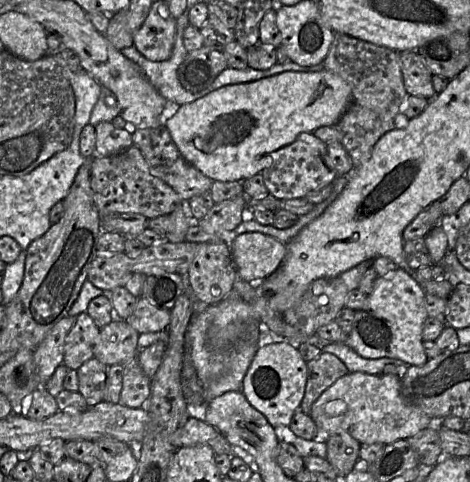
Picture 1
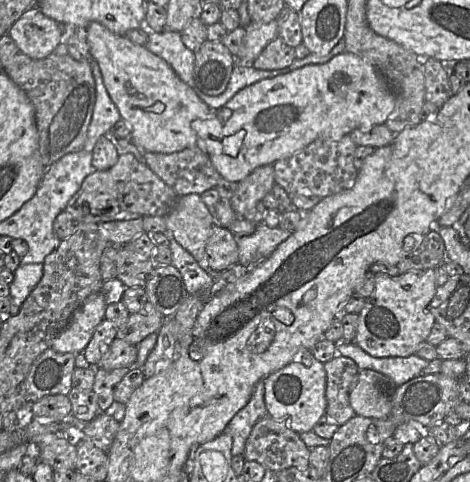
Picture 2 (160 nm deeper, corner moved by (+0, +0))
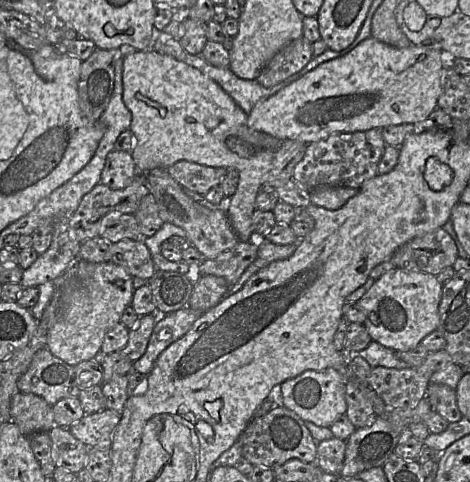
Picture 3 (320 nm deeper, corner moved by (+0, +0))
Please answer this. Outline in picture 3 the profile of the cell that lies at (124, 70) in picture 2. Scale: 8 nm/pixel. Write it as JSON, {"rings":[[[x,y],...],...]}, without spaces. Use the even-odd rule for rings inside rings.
{"rings":[[[135,50],[123,57],[123,102],[131,112],[129,130],[134,134],[134,148],[131,152],[139,172],[166,169],[179,161],[189,161],[210,167],[233,167],[239,171],[239,181],[235,193],[227,198],[225,211],[239,241],[250,241],[252,237],[252,215],[255,199],[263,189],[266,175],[273,163],[275,150],[280,141],[247,125],[248,114],[214,80],[198,69],[174,57],[155,51]],[[236,137],[254,148],[249,157],[241,157],[231,151],[226,140]]]}

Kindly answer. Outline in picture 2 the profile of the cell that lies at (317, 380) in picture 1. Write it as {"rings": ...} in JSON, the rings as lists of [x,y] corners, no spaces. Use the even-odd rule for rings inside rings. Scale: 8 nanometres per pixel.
{"rings":[[[336,356],[324,363],[326,371],[325,416],[331,417],[340,426],[355,416],[350,405],[350,392],[355,386],[360,368],[350,358]]]}

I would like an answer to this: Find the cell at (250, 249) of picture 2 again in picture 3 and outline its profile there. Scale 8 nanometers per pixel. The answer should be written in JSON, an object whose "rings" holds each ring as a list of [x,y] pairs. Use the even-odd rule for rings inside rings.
{"rings":[[[262,238],[258,244],[258,255],[256,260],[245,270],[238,282],[230,287],[223,295],[223,299],[237,292],[247,282],[247,280],[257,271],[266,267],[268,264],[289,258],[295,251],[296,245],[274,244]]]}

